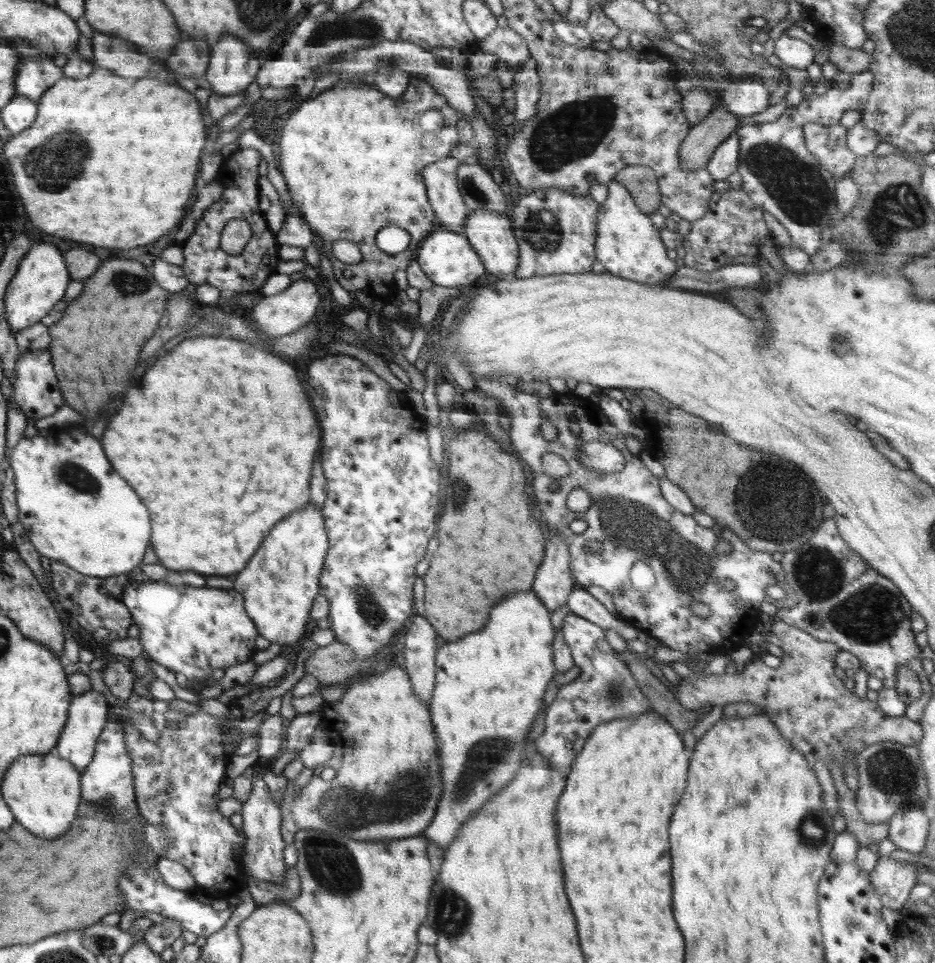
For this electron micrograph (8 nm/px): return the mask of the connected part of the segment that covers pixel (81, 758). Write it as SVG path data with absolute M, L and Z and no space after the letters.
M90 690L76 696L72 700L69 712L69 722L66 724L60 740L57 742L57 753L68 762L73 763L80 773L86 770L90 764L95 746L104 725L108 722L109 703L106 702L106 697L98 691Z

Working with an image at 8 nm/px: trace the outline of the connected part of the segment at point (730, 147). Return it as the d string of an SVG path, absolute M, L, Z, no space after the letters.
M736 134L730 135L714 151L707 163L706 170L716 180L725 180L738 170L739 163L739 138Z

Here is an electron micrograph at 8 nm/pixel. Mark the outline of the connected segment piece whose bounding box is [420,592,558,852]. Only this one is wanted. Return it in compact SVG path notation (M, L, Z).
M518 592L494 606L486 630L437 649L436 688L429 709L436 735L442 792L438 810L420 835L433 839L444 852L457 837L461 826L468 819L476 818L478 811L514 780L518 770L534 753L535 746L527 739L527 734L537 714L545 708L543 696L548 683L554 682L554 675L558 674L553 664L555 632L550 613L539 596L532 592Z

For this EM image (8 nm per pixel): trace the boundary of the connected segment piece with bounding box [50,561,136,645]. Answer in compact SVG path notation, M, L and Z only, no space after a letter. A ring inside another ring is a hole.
M50 561L50 573L54 591L64 612L71 614L81 628L92 634L96 642L113 645L115 641L127 637L128 628L132 626L133 620L122 601L122 596L124 588L128 588L127 586L136 580L126 574L104 578L87 576L57 561Z

